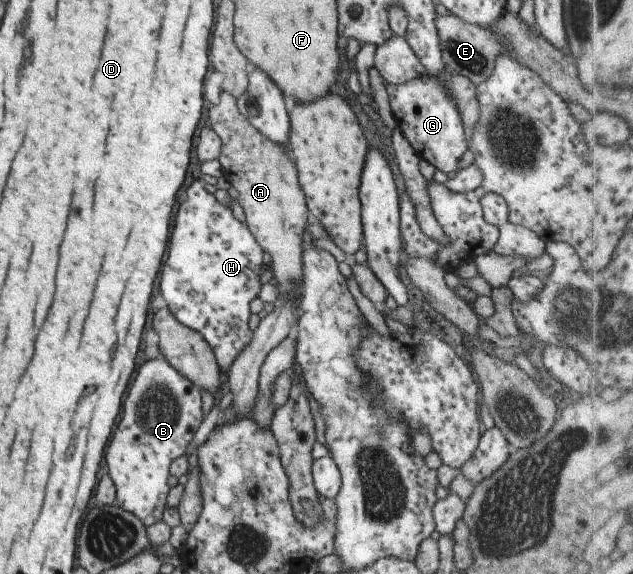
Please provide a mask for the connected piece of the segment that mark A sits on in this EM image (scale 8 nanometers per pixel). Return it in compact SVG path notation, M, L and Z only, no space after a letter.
M227 91L220 94L220 101L208 109L208 119L211 128L220 136L222 145L219 161L223 167L224 176L234 186L239 195L240 207L246 215L246 224L256 241L265 252L272 256L275 278L278 281L279 298L288 299L303 279L303 236L311 218L306 205L305 193L301 188L297 167L292 158L290 147L279 146L263 136L248 120L237 106L237 99Z

